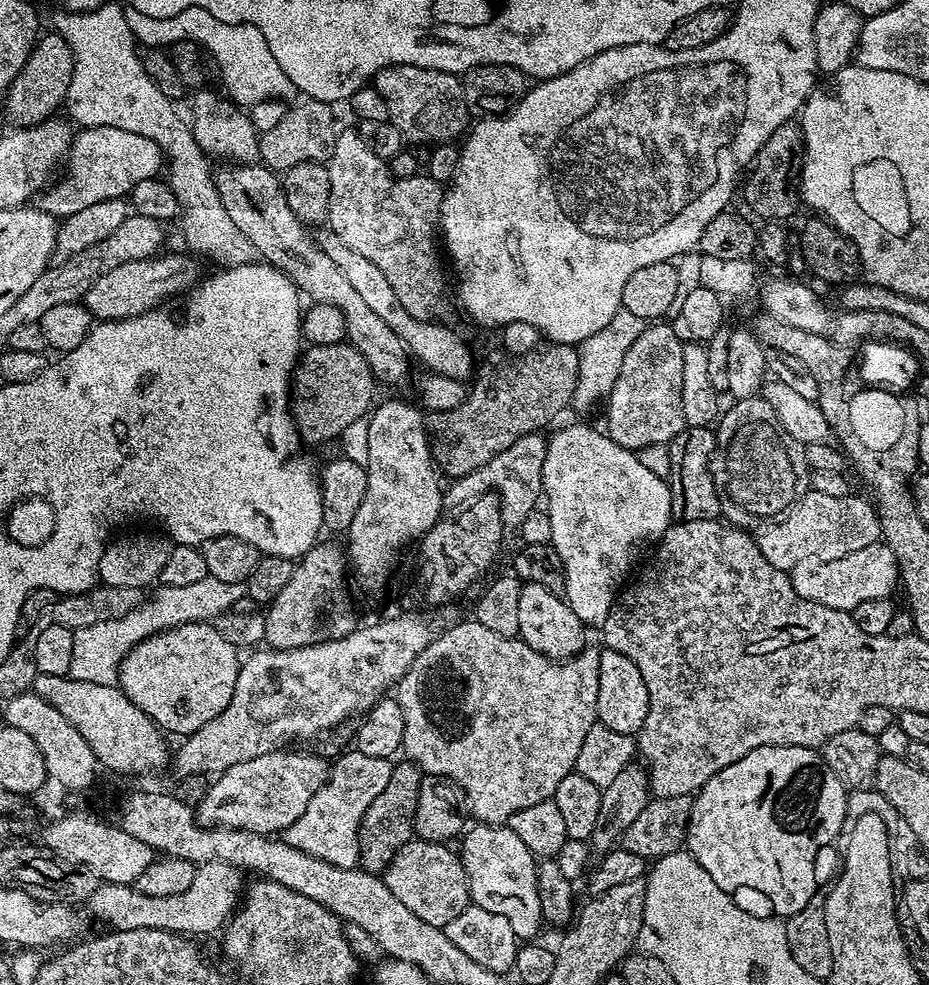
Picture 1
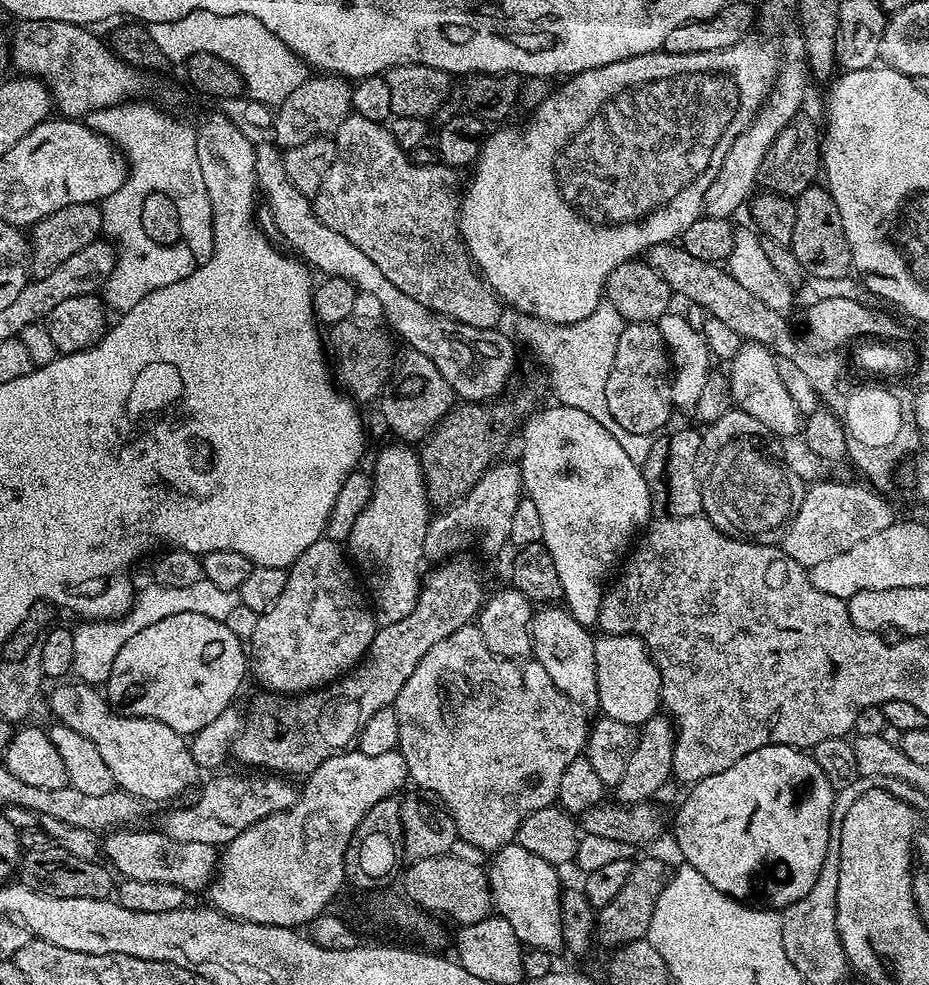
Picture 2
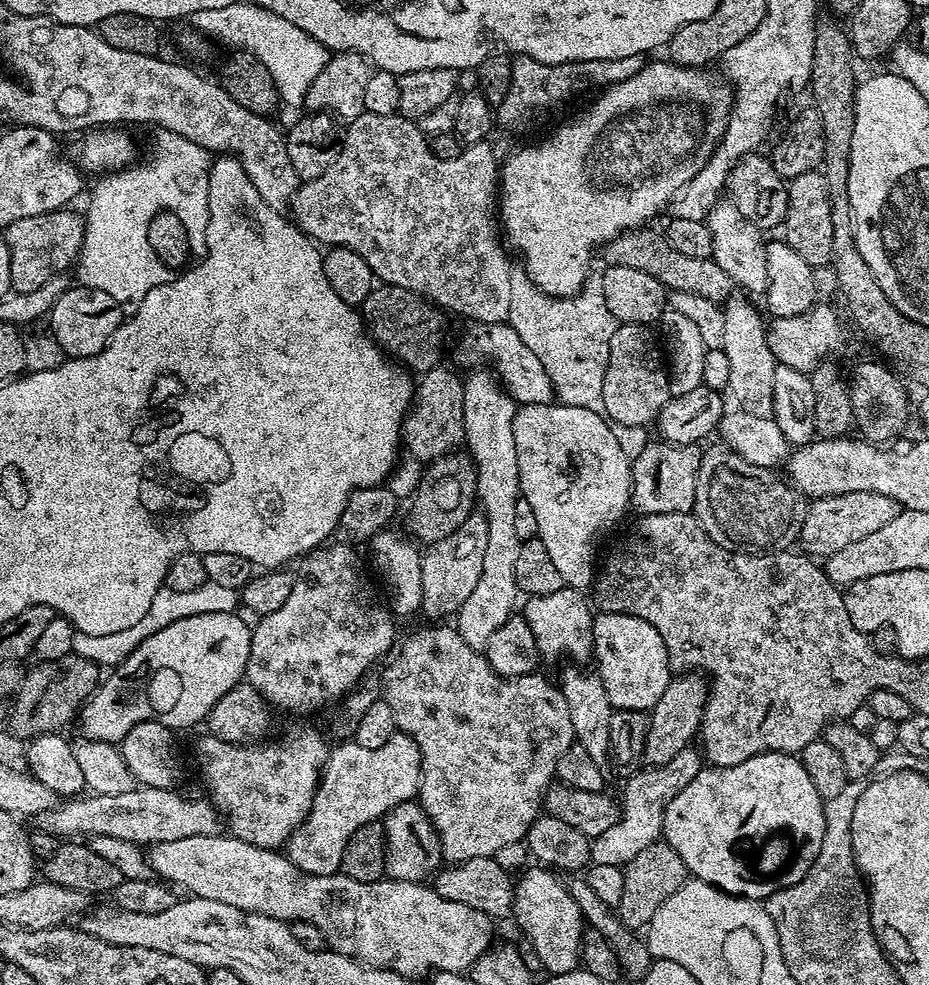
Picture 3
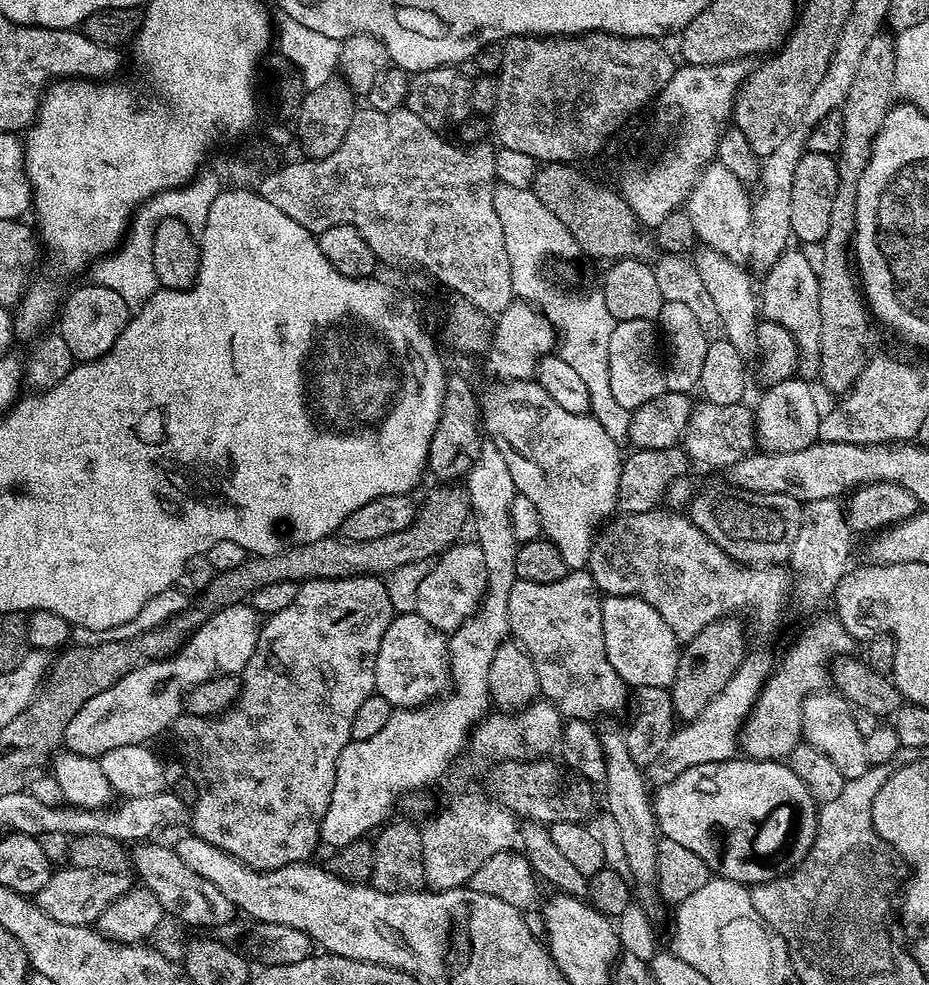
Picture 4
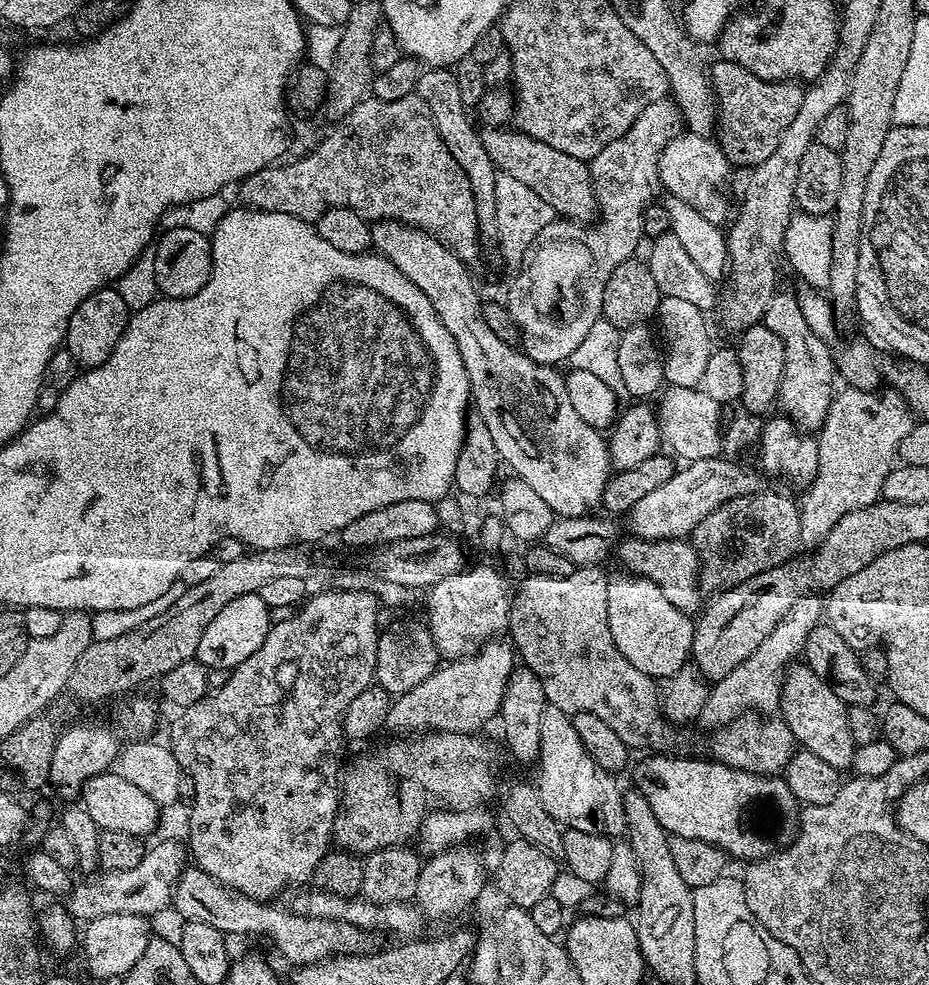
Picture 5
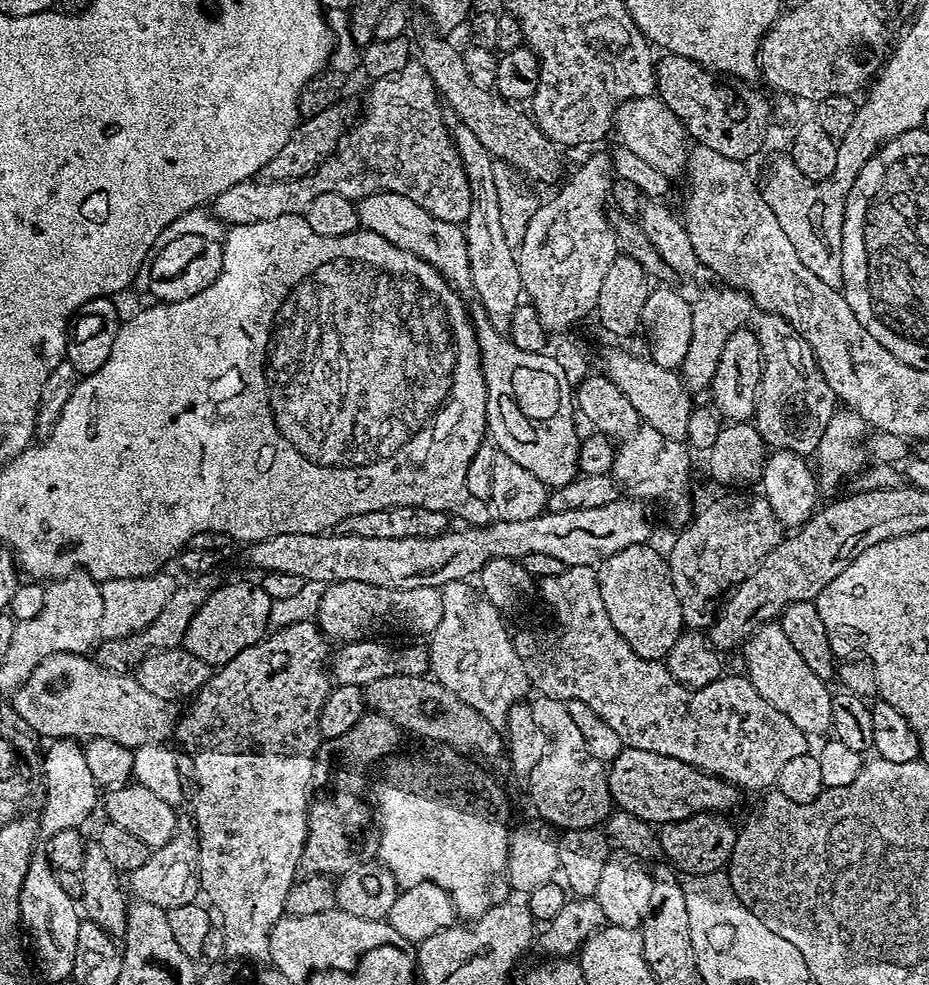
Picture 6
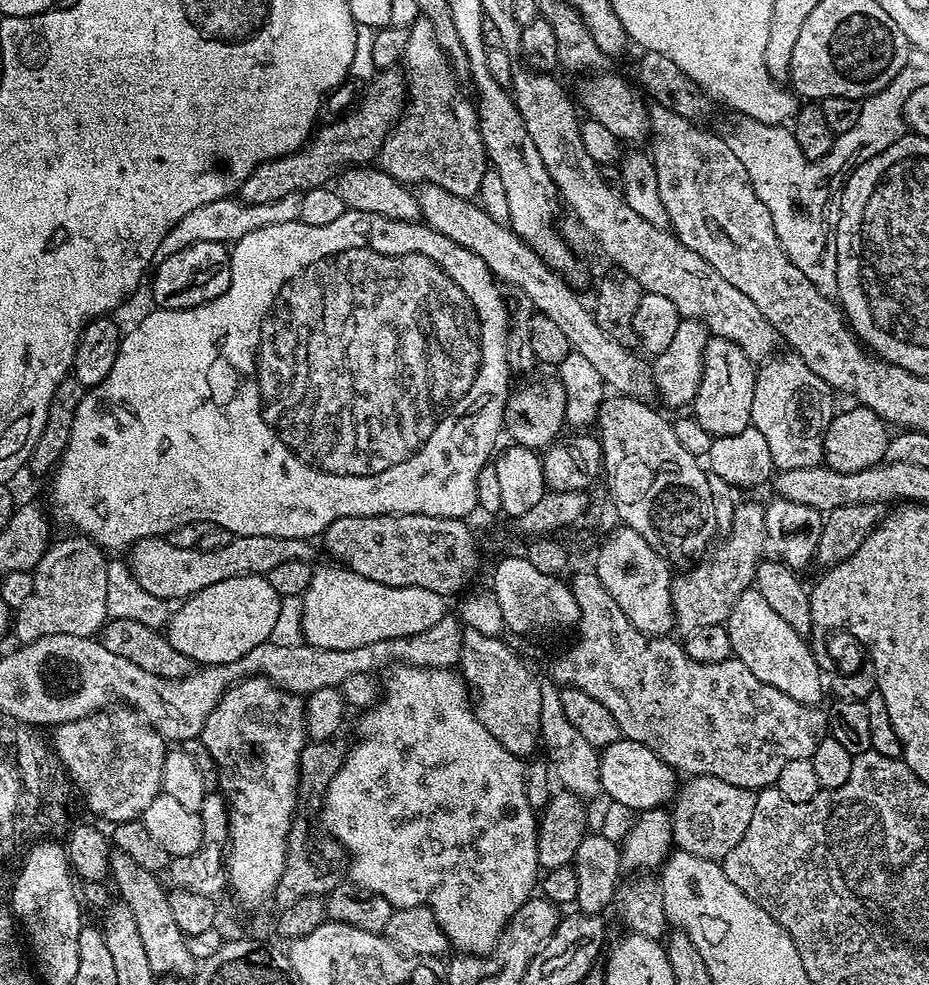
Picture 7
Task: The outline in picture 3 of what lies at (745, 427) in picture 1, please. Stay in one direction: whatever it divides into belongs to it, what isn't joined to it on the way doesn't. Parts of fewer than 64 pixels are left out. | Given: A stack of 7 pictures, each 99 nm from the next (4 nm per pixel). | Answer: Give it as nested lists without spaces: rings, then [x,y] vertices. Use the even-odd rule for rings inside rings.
[[[716,442],[713,448],[705,447],[698,466],[694,509],[696,521],[706,530],[706,534],[710,534],[714,542],[718,542],[718,546],[729,548],[731,552],[763,554],[791,549],[799,541],[810,500],[797,488],[792,487],[791,483],[784,481],[783,484],[775,475],[775,471],[746,462],[746,458],[742,458],[733,448],[723,443]]]

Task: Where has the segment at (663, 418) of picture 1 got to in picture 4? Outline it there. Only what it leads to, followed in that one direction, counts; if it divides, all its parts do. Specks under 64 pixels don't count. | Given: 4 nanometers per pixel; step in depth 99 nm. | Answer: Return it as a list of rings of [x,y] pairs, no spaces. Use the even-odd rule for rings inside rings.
[[[617,320],[614,334],[610,334],[610,354],[608,355],[608,373],[610,391],[614,402],[629,410],[658,398],[666,391],[664,387],[664,368],[662,356],[656,353],[658,328],[650,320]]]

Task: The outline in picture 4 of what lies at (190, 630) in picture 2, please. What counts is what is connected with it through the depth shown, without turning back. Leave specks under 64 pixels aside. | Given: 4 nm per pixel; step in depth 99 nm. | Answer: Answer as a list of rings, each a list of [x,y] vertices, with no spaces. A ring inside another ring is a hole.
[[[241,602],[218,609],[213,616],[209,616],[205,624],[193,630],[192,635],[175,652],[159,660],[148,661],[146,665],[148,684],[136,684],[137,673],[131,672],[118,678],[118,682],[114,682],[110,690],[94,694],[94,698],[90,698],[86,706],[82,706],[82,710],[78,710],[74,718],[70,718],[70,726],[66,726],[63,747],[74,756],[99,758],[102,754],[106,754],[106,750],[118,750],[118,746],[131,744],[147,745],[152,742],[148,740],[154,739],[155,736],[160,736],[163,732],[165,735],[174,721],[185,711],[184,700],[191,688],[212,680],[215,676],[234,676],[243,673],[246,662],[250,662],[250,654],[254,654],[256,649],[261,627],[261,617],[251,603]]]

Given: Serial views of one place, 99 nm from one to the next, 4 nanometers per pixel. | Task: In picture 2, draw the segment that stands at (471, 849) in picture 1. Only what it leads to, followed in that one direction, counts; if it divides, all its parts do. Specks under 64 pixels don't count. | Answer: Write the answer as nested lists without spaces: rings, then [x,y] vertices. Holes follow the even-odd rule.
[[[515,842],[491,853],[490,860],[492,865],[487,865],[486,871],[495,911],[514,926],[521,945],[559,953],[564,948],[564,938],[560,913],[562,883],[556,873],[557,865],[538,858],[538,854],[530,854],[530,850]]]

